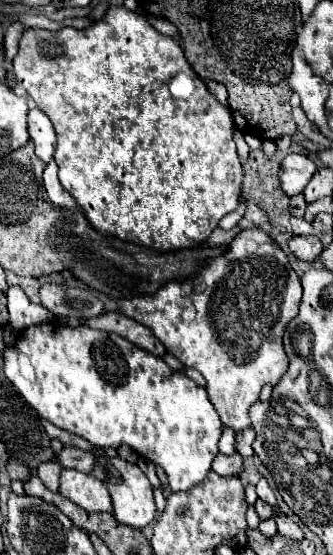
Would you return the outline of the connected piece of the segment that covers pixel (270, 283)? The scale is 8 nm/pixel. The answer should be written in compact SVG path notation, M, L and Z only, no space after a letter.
M244 229L232 239L226 255L206 263L206 269L202 269L194 279L168 283L152 297L140 295L138 299L118 299L118 307L126 317L148 327L166 347L166 353L204 375L206 393L220 415L222 427L240 431L250 427L248 409L258 401L262 385L268 379L280 379L286 373L288 357L282 347L282 333L286 323L290 323L298 313L300 297L300 279L290 267L286 253L262 229Z

